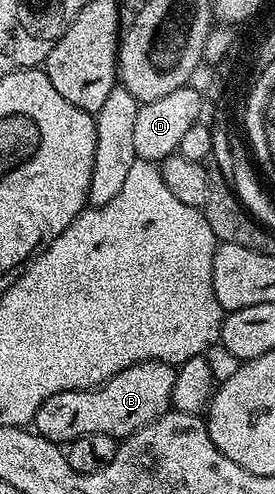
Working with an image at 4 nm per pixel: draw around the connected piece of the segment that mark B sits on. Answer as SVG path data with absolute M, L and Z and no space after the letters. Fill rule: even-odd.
M138 362L121 372L117 372L103 383L89 390L70 390L49 396L41 408L37 408L33 429L36 434L56 444L72 442L77 436L85 436L89 432L105 432L105 436L113 436L116 440L128 438L133 432L145 428L153 420L168 413L172 409L173 380L176 367L170 362Z

